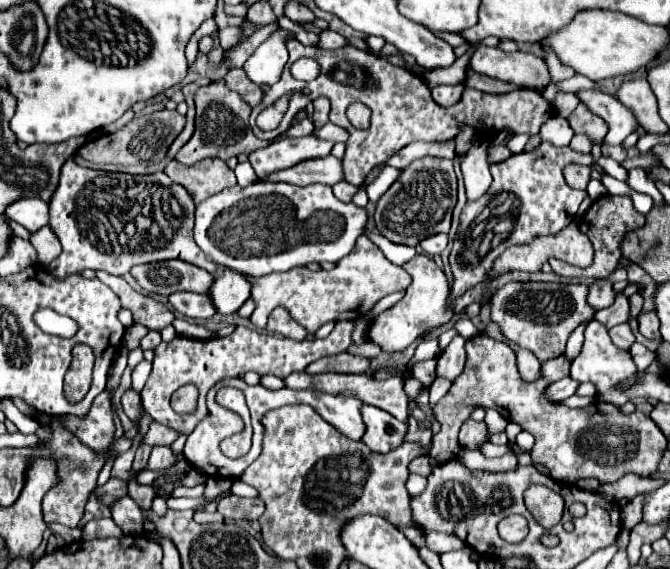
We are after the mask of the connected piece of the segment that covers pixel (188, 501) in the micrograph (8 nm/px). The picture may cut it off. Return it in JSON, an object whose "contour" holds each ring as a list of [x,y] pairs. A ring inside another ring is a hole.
{"contour":[[[168,498],[166,500],[166,506],[170,508],[170,510],[192,510],[192,508],[196,508],[198,504],[202,502],[202,498]]]}

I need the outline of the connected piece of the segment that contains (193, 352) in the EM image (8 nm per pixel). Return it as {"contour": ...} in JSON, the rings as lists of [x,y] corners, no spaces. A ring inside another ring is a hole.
{"contour":[[[342,320],[336,322],[330,336],[324,340],[290,340],[290,338],[276,338],[272,334],[260,334],[258,330],[248,330],[244,326],[238,326],[230,336],[214,338],[214,340],[192,340],[184,336],[176,336],[172,342],[162,342],[154,348],[154,362],[152,372],[146,380],[146,386],[142,390],[142,404],[144,410],[160,424],[166,424],[182,434],[190,434],[196,424],[206,416],[206,392],[224,376],[242,376],[244,372],[252,370],[256,374],[274,374],[278,378],[286,378],[292,372],[304,370],[310,362],[346,352],[346,348],[352,344],[352,332],[354,322]],[[192,382],[198,388],[198,402],[196,410],[190,414],[178,414],[170,406],[172,394]]]}

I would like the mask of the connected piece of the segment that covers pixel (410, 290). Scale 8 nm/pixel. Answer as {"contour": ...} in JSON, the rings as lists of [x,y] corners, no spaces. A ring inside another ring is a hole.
{"contour":[[[414,256],[402,268],[412,276],[412,282],[406,288],[404,298],[396,306],[378,314],[368,324],[368,330],[366,330],[366,338],[378,344],[384,354],[396,354],[406,350],[422,332],[436,328],[440,324],[446,324],[452,318],[452,310],[446,310],[446,298],[450,292],[448,280],[446,280],[446,274],[436,266],[436,262],[430,256]]]}

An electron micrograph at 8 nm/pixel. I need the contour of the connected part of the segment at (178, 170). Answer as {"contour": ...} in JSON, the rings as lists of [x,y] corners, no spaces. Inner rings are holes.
{"contour":[[[218,158],[202,160],[200,164],[194,164],[194,166],[170,162],[168,176],[176,184],[182,184],[186,190],[190,190],[196,204],[200,204],[208,196],[214,196],[214,194],[218,194],[226,188],[234,188],[238,184],[234,170],[230,170],[226,166],[226,162],[222,162]]]}

